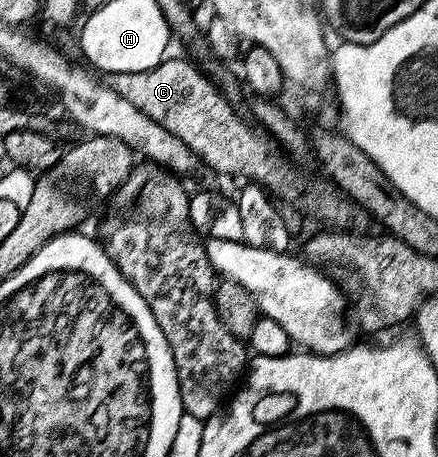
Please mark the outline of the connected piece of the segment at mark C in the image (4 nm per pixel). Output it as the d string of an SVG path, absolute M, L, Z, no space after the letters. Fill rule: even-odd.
M173 57L164 58L162 63L150 68L149 71L108 73L105 82L109 88L130 101L147 117L164 123L172 138L182 144L187 139L187 133L203 131L203 109L207 109L211 97L217 97L221 89L191 62Z

